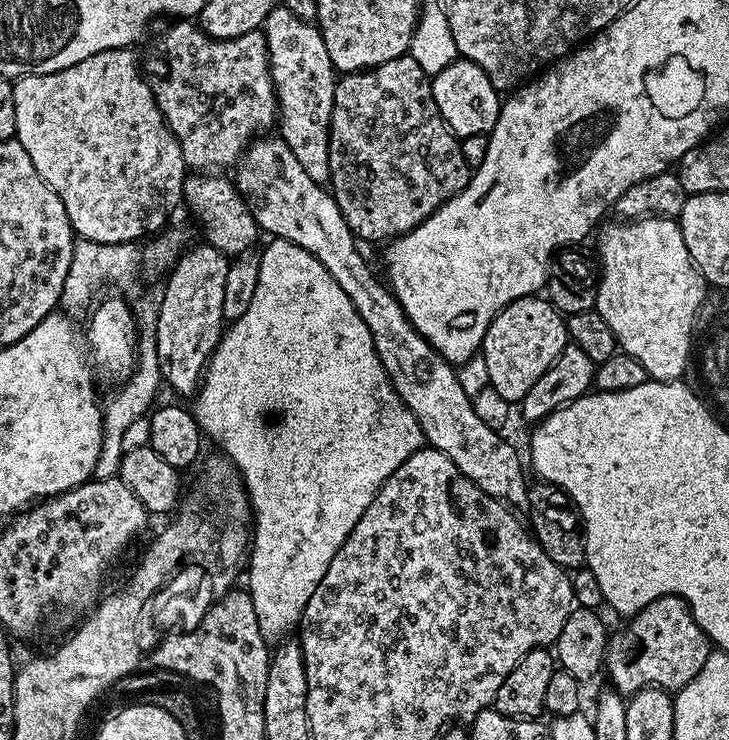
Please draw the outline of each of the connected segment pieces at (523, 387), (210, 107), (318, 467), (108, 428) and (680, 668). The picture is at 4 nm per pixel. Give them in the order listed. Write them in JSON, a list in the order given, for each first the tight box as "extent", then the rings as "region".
[{"extent":[482,294,569,402],"region":[[[540,294],[523,296],[507,304],[490,322],[484,335],[482,357],[489,374],[489,385],[509,402],[523,402],[530,386],[554,366],[558,354],[569,344],[565,317],[551,300]]]},{"extent":[154,18,278,174],"region":[[[180,18],[172,24],[164,32],[164,56],[168,59],[168,69],[164,72],[164,81],[159,85],[155,85],[154,91],[156,94],[156,101],[164,115],[164,121],[168,124],[168,129],[174,134],[174,138],[178,142],[178,146],[182,150],[182,158],[185,165],[189,169],[195,170],[200,174],[212,174],[217,170],[228,170],[239,161],[240,157],[244,155],[244,151],[248,149],[251,141],[257,139],[261,134],[267,133],[268,128],[277,123],[278,109],[276,106],[276,91],[272,85],[272,75],[270,74],[270,66],[268,65],[268,47],[266,46],[266,38],[263,31],[257,30],[250,34],[242,34],[238,38],[226,38],[219,40],[218,38],[210,38],[200,29],[199,23],[193,22],[188,18]]]},{"extent":[194,238,426,642],"region":[[[272,238],[267,242],[269,244],[265,246],[264,253],[260,252],[258,256],[260,269],[254,298],[251,299],[246,312],[225,327],[218,346],[208,359],[202,383],[194,396],[194,415],[201,433],[224,447],[223,455],[235,465],[242,487],[247,493],[251,515],[254,517],[254,535],[250,540],[250,555],[246,560],[246,591],[254,602],[254,615],[258,618],[258,630],[262,638],[269,642],[280,642],[291,637],[299,629],[306,602],[310,602],[314,590],[318,590],[318,582],[322,582],[326,570],[330,570],[330,562],[334,562],[334,554],[338,554],[350,530],[358,526],[358,518],[366,514],[366,506],[374,502],[378,490],[388,481],[390,474],[394,474],[394,470],[398,470],[398,466],[402,466],[402,462],[406,462],[410,454],[425,447],[426,441],[422,434],[422,426],[418,426],[418,418],[414,418],[414,414],[392,389],[386,370],[374,350],[374,338],[370,330],[366,330],[366,322],[362,322],[358,310],[354,310],[354,302],[346,298],[346,290],[342,290],[342,286],[334,282],[330,270],[326,270],[326,266],[322,266],[322,262],[318,262],[318,258],[314,258],[312,252],[302,250],[302,246],[289,240]]]},{"extent":[95,300,162,480],"region":[[[144,300],[140,305],[135,305],[134,315],[138,321],[138,355],[136,366],[132,369],[132,375],[127,377],[125,386],[121,392],[113,394],[103,405],[104,409],[104,437],[102,438],[102,450],[98,456],[95,479],[105,480],[120,475],[122,458],[125,451],[122,446],[122,434],[126,434],[130,422],[138,422],[149,415],[153,407],[152,399],[156,391],[162,388],[162,377],[160,375],[160,363],[158,362],[158,350],[156,349],[156,309],[157,301]]]},{"extent":[604,596,710,698],"region":[[[663,596],[650,606],[646,606],[641,612],[631,617],[630,622],[621,632],[613,631],[608,637],[608,649],[604,655],[604,668],[606,676],[612,679],[611,687],[621,696],[629,698],[643,688],[660,688],[665,690],[679,690],[685,688],[693,678],[702,670],[710,651],[710,641],[694,622],[692,611],[681,596]]]}]

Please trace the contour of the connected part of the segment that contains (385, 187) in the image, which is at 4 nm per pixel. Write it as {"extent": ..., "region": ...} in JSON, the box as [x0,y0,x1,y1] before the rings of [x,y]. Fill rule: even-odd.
{"extent":[328,54,470,242],"region":[[[411,54],[363,72],[341,75],[334,90],[334,110],[330,118],[330,174],[328,184],[346,226],[357,241],[387,242],[414,230],[434,210],[454,198],[468,184],[470,169],[462,158],[460,140],[446,126],[434,102],[432,81],[414,62]]]}

